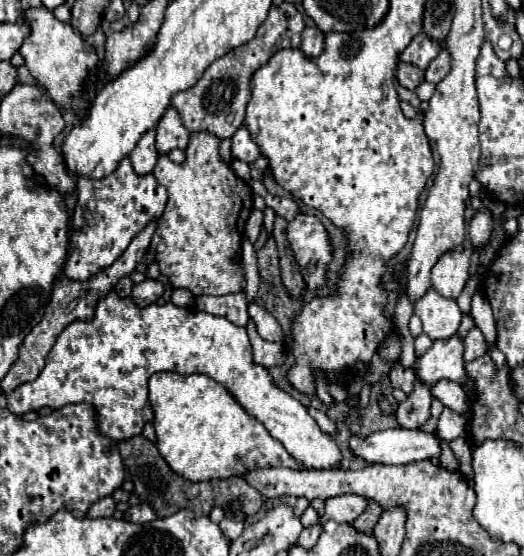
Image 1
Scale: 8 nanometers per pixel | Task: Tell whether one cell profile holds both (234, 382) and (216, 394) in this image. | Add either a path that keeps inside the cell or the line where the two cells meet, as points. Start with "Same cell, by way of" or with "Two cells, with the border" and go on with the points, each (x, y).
Two cells, with the border (183, 374), (208, 375), (208, 377), (220, 383), (222, 387), (225, 387), (226, 391), (244, 408), (244, 411), (254, 417)

